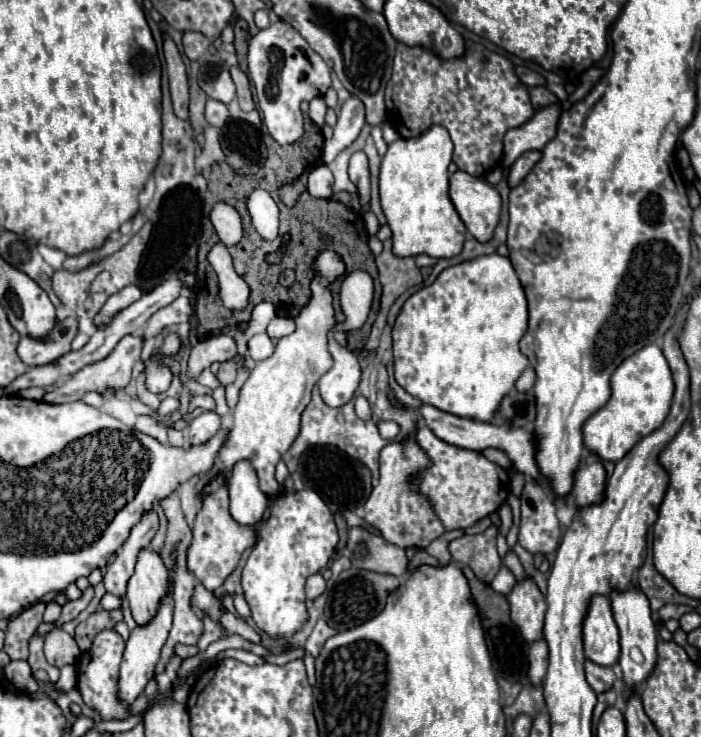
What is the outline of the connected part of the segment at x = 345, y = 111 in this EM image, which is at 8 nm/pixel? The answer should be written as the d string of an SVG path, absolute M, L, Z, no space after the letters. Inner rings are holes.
M352 96L342 104L338 122L334 126L334 136L328 142L324 142L322 160L326 164L332 162L338 152L348 148L358 138L362 126L364 126L364 102Z

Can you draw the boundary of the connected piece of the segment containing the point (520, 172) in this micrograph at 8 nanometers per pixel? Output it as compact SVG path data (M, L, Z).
M532 150L532 152L522 154L522 156L512 164L512 168L510 168L510 172L508 172L508 186L510 186L510 188L518 186L518 184L522 182L522 178L534 168L534 164L538 162L540 156L542 156L542 154L540 154L538 150Z

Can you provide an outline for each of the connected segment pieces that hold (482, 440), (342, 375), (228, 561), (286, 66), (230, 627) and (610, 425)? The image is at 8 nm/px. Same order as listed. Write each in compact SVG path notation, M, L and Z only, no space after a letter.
M422 404L418 408L420 416L424 418L426 426L444 442L452 444L452 446L460 446L460 448L468 448L468 450L486 450L486 448L500 448L508 454L508 458L512 460L512 466L526 474L532 476L534 480L540 480L538 474L538 466L534 460L536 454L536 446L534 446L534 436L532 432L526 432L522 428L508 428L508 426L496 426L496 424L484 424L484 422L470 422L468 418L458 418L454 414L442 414L442 410L434 410L434 406L430 404Z
M330 340L330 354L334 358L334 366L318 380L318 388L322 400L328 406L338 408L352 400L362 372L356 354L340 346L336 340Z
M222 478L212 480L204 488L204 504L194 522L194 540L188 550L188 568L196 574L196 580L204 584L210 592L218 590L230 572L236 568L242 552L253 547L257 541L257 530L251 526L242 527L235 522L229 512L228 484Z
M278 20L266 30L260 30L250 40L248 70L258 94L258 106L262 120L278 144L292 144L302 136L302 112L300 102L324 96L330 88L330 66L308 46L300 32Z
M226 608L222 610L220 624L222 624L222 628L224 628L228 634L238 634L238 636L242 636L242 638L246 638L246 640L258 644L258 634L256 634L244 620L240 620L238 616L234 616L234 614L228 612Z
M648 344L642 350L634 352L630 358L626 358L612 374L612 396L606 402L604 408L600 408L596 414L592 414L584 426L584 446L600 456L602 460L618 462L638 438L644 438L646 434L654 432L658 426L662 426L666 414L670 412L670 402L674 394L674 382L668 368L668 362L656 344Z

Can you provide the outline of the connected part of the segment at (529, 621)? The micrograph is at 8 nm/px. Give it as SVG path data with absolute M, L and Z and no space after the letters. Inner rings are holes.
M522 580L508 596L510 620L518 628L524 642L532 644L542 638L542 622L546 614L546 600L532 580Z

